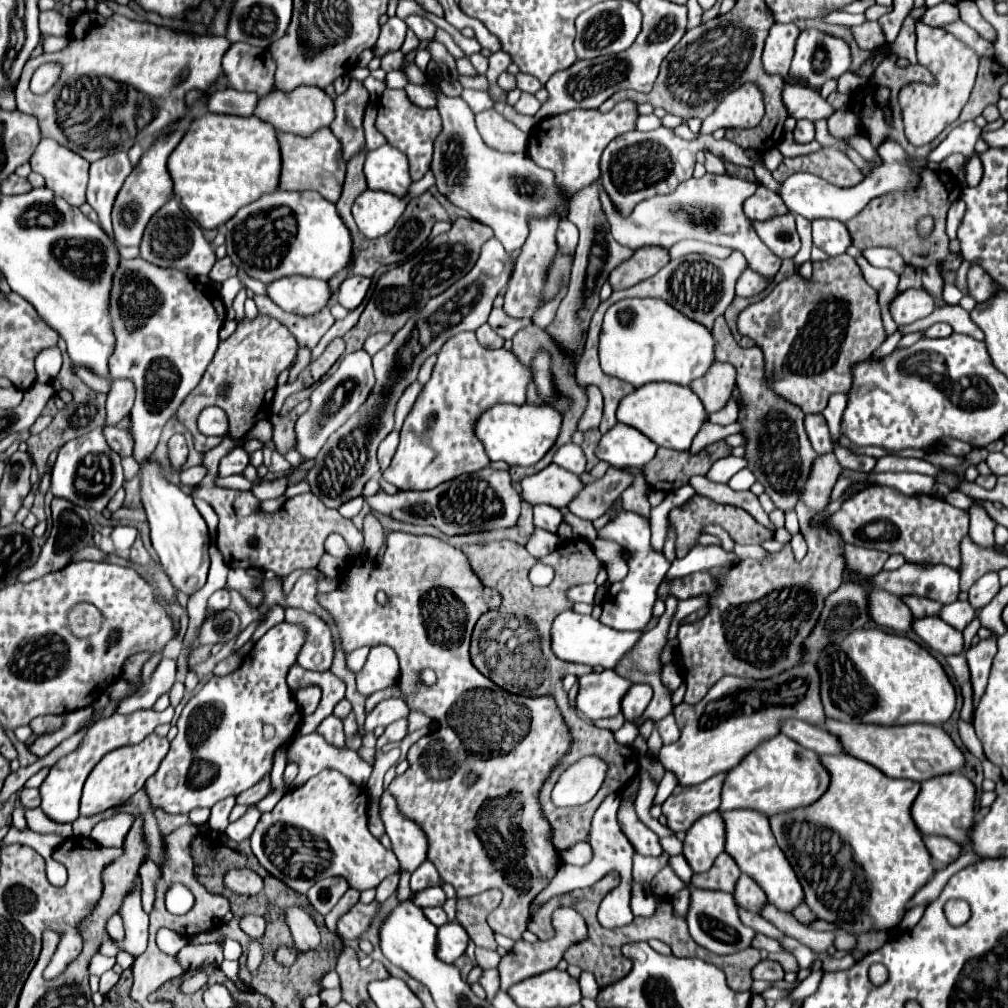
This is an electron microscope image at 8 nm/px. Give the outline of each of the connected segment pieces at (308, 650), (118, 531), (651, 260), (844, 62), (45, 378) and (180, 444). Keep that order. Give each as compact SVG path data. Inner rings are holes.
M288 606L285 621L305 625L309 631L307 643L299 653L299 665L311 671L327 671L333 661L333 635L329 625L315 614Z
M117 525L113 529L113 533L111 533L111 539L115 543L115 553L121 555L121 557L129 557L129 549L131 549L135 537L137 537L137 529L135 527Z
M643 247L643 249L637 249L635 255L629 261L619 265L609 275L609 283L613 285L615 291L617 289L633 287L639 281L645 281L645 279L653 277L667 263L669 263L667 249L661 249L661 247Z
M819 29L801 31L795 43L791 75L807 79L821 87L827 79L837 79L851 67L849 43L841 37L821 33Z
M55 347L55 349L43 349L43 351L37 355L37 361L45 367L45 369L37 369L37 381L49 383L51 379L57 377L57 373L59 373L59 369L61 369L61 363L63 363L61 349L59 349L59 347Z
M173 435L169 439L169 463L173 471L181 471L187 461L187 445L183 435Z

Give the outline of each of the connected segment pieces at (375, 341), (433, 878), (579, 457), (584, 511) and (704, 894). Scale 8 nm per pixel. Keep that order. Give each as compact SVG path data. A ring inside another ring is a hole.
M379 333L379 335L371 335L369 339L365 339L365 345L363 345L363 349L369 353L369 355L375 355L379 349L383 349L389 341L391 341L391 337L393 335L389 335L389 333Z
M425 861L413 875L411 875L411 891L413 893L417 893L417 891L421 891L421 889L425 889L425 887L433 887L433 885L437 885L439 883L439 873L437 873L437 869L429 863L429 861Z
M567 443L561 449L557 449L557 453L553 455L553 463L575 475L581 475L585 471L585 455L575 443Z
M611 467L607 469L605 477L587 483L567 507L573 515L595 521L601 515L605 515L615 505L617 499L621 499L621 493L631 483L633 483L633 475Z
M693 889L691 895L691 909L687 915L689 933L691 937L703 945L705 949L717 953L717 955L733 955L741 949L747 949L755 937L755 931L745 927L737 915L737 905L733 901L733 895L719 893L719 891L705 891L705 889Z

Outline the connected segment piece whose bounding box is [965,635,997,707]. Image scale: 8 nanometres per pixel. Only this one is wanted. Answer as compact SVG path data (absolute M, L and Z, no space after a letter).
M995 635L991 639L979 641L979 645L973 645L965 653L967 663L969 663L969 671L971 671L971 685L973 685L973 701L975 701L975 707L979 705L979 699L985 693L987 679L989 679L989 671L991 671L991 663L993 663L995 653L997 653L997 637Z

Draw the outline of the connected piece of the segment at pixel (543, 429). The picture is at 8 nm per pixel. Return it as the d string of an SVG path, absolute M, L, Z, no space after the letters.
M497 403L487 409L475 425L477 439L483 443L485 453L491 461L505 461L509 465L535 465L555 443L561 427L561 415L553 407L537 405L511 405Z

